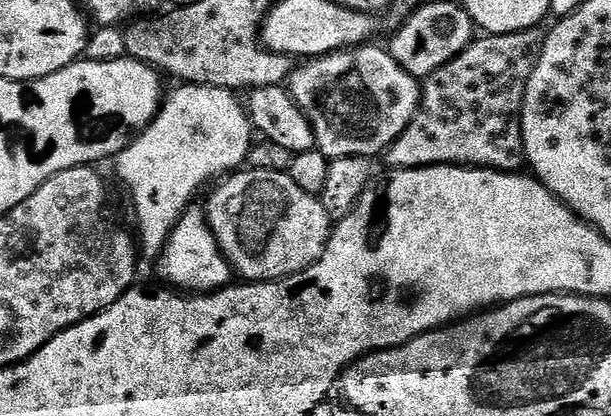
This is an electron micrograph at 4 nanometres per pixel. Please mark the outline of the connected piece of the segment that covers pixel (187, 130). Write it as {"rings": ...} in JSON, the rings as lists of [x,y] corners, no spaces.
{"rings":[[[214,89],[209,95],[210,99],[190,99],[187,103],[163,102],[160,108],[162,132],[159,135],[139,134],[116,156],[118,175],[122,178],[123,185],[130,190],[135,217],[142,222],[140,251],[145,258],[147,255],[150,261],[157,260],[162,254],[172,229],[176,229],[186,208],[195,202],[194,194],[209,179],[217,180],[223,173],[239,170],[245,164],[242,162],[250,155],[250,135],[252,136],[250,116],[246,114],[239,96],[228,89]]]}

